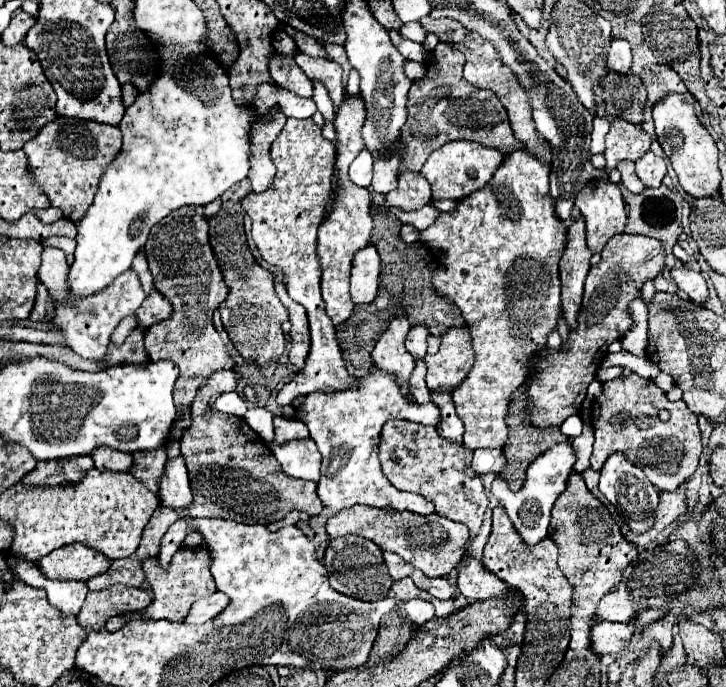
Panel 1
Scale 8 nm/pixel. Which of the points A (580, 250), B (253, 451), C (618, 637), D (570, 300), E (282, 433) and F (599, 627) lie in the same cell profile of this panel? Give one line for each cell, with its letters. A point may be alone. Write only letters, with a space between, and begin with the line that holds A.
A D
B
C F
E

